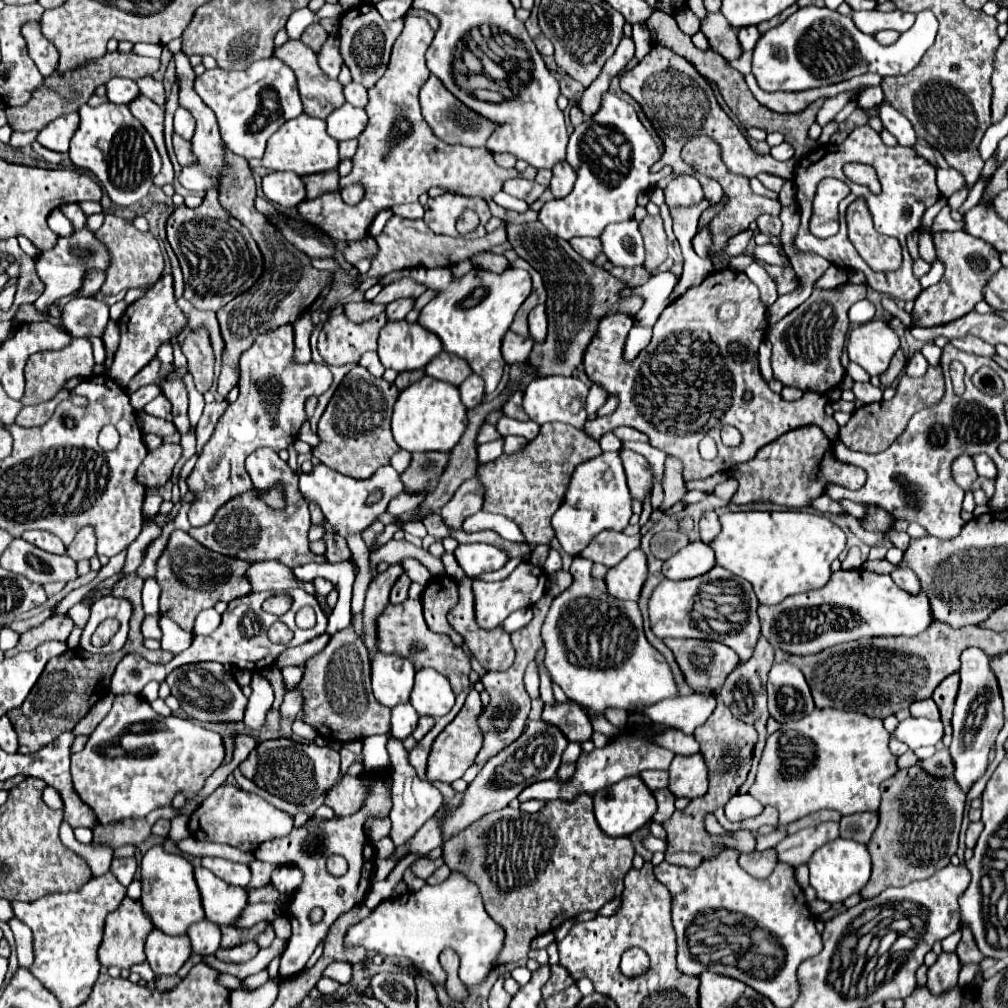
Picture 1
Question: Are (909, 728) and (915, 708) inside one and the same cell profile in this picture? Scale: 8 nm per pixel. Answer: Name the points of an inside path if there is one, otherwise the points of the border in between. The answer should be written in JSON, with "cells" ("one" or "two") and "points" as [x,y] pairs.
{"cells":"two","points":[[911,716],[917,718],[925,717],[928,719],[933,719],[934,721],[941,720]]}

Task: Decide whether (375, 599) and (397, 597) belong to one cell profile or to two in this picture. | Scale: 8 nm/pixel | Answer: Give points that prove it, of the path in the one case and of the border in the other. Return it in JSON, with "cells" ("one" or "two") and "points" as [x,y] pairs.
{"cells":"two","points":[[389,604],[389,596],[392,587],[394,586],[394,583],[396,583],[396,581],[404,574]]}

